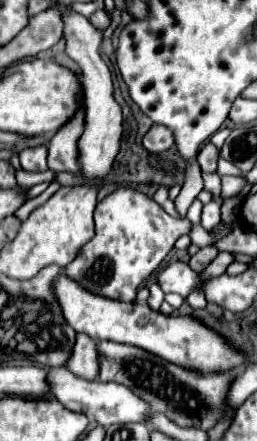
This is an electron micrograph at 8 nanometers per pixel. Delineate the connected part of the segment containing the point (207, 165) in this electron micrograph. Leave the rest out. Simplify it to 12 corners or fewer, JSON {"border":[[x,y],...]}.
{"border":[[206,143],[198,153],[202,171],[216,171],[218,149]]}

